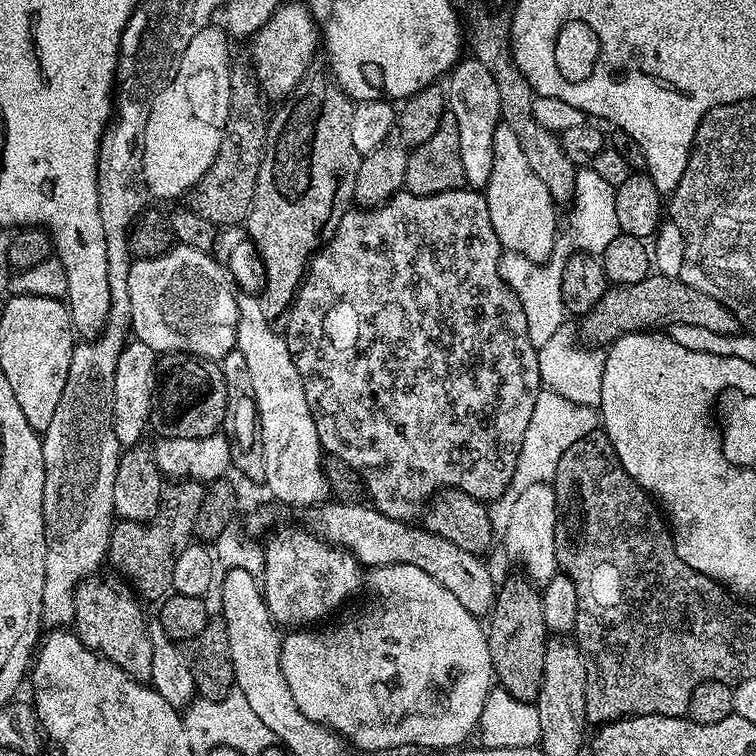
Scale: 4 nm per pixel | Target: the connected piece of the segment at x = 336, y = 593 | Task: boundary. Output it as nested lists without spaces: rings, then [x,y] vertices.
[[[307,531],[280,532],[277,536],[269,535],[267,537],[269,540],[262,544],[264,601],[270,610],[272,619],[276,621],[277,625],[288,630],[300,630],[305,626],[319,625],[316,623],[323,616],[328,616],[335,608],[342,607],[359,590],[360,583],[363,580],[365,583],[366,580],[365,569],[351,552],[347,552],[344,548],[337,548],[335,544],[328,543],[315,531]]]

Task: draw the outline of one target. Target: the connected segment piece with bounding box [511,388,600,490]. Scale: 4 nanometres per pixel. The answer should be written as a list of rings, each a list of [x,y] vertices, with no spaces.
[[[541,389],[535,398],[534,412],[530,418],[530,426],[526,430],[526,438],[522,438],[522,450],[516,463],[516,473],[511,487],[519,490],[531,484],[555,481],[562,454],[566,454],[566,450],[570,450],[574,442],[597,431],[599,424],[599,413],[595,409],[574,404],[552,390]]]

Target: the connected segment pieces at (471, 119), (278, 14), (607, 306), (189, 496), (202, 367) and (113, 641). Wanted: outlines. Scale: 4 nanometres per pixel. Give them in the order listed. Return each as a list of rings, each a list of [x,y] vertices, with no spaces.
[[[472,56],[465,57],[449,73],[446,95],[449,115],[454,118],[454,122],[458,122],[458,146],[462,150],[464,183],[473,190],[487,189],[490,166],[494,162],[494,130],[501,123],[501,99],[494,76],[480,60]]]
[[[280,2],[268,23],[255,34],[251,44],[250,60],[256,69],[261,92],[268,98],[287,98],[300,85],[300,81],[309,75],[311,68],[308,67],[312,64],[312,55],[316,48],[318,52],[318,29],[312,13],[303,3]]]
[[[650,274],[637,284],[617,284],[609,287],[608,292],[602,294],[598,306],[594,306],[594,310],[583,316],[582,336],[589,345],[607,346],[619,336],[631,332],[671,330],[676,324],[714,330],[714,334],[723,336],[733,335],[738,328],[736,316],[729,308],[722,306],[718,298],[710,298],[710,294],[694,290],[694,286],[686,286],[686,282],[678,278]]]
[[[177,480],[169,483],[169,485],[169,488],[167,485],[166,491],[163,493],[158,514],[154,514],[152,520],[147,520],[145,524],[142,522],[130,522],[129,520],[120,520],[113,523],[112,537],[108,543],[107,563],[109,565],[112,563],[117,568],[115,571],[145,601],[147,601],[146,599],[156,600],[155,602],[163,601],[173,591],[174,564],[177,562],[178,556],[186,550],[189,544],[193,543],[196,519],[198,518],[198,506],[202,506],[202,498],[204,497],[205,485],[199,480]]]
[[[169,352],[161,355],[156,361],[156,391],[152,393],[152,414],[150,417],[151,431],[156,431],[155,434],[160,438],[206,438],[207,436],[215,436],[221,431],[220,428],[225,427],[226,417],[228,412],[228,384],[224,381],[224,372],[220,369],[221,365],[215,360],[207,360],[201,356],[191,356],[190,354],[182,354],[181,352]]]
[[[100,575],[89,576],[76,588],[72,619],[76,637],[90,651],[98,653],[105,660],[114,662],[114,666],[122,669],[131,680],[148,682],[154,646],[150,642],[148,633],[149,621],[144,620],[144,612],[140,609],[141,601],[133,595],[129,585],[123,579],[115,575],[112,575],[113,577]]]

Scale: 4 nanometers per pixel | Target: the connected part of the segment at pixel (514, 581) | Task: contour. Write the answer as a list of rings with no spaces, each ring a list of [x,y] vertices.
[[[512,576],[505,584],[499,585],[486,631],[490,662],[499,687],[504,688],[514,698],[531,704],[538,698],[542,686],[542,670],[546,666],[550,633],[546,618],[542,618],[542,602],[537,585],[517,576]]]

